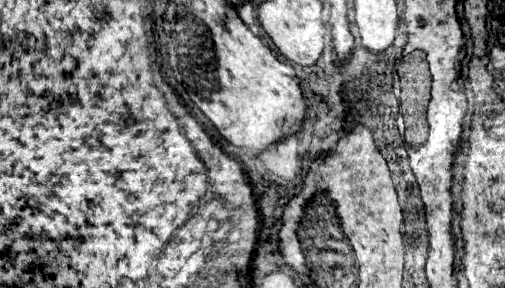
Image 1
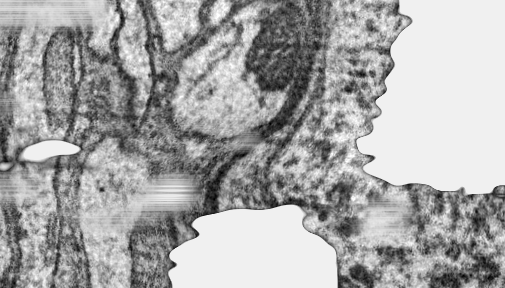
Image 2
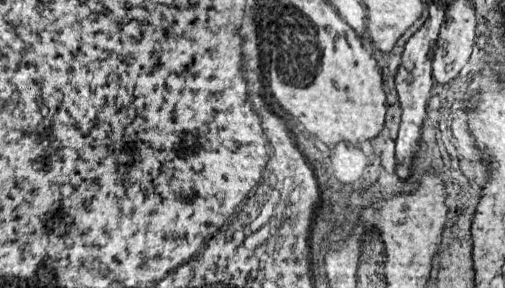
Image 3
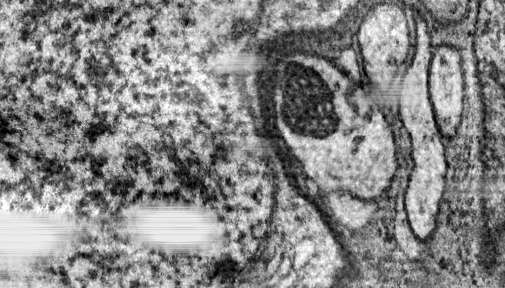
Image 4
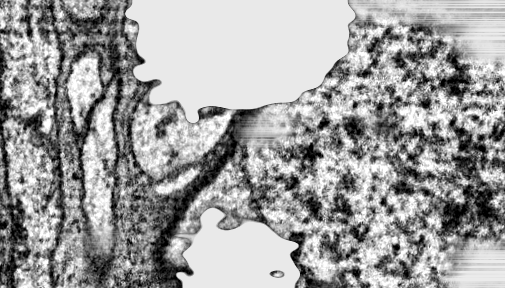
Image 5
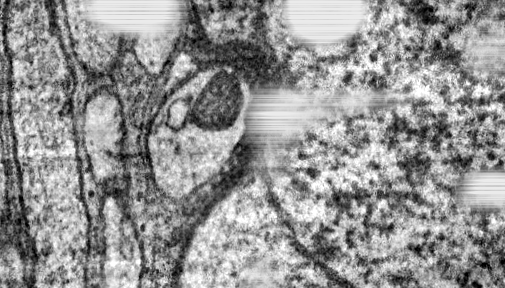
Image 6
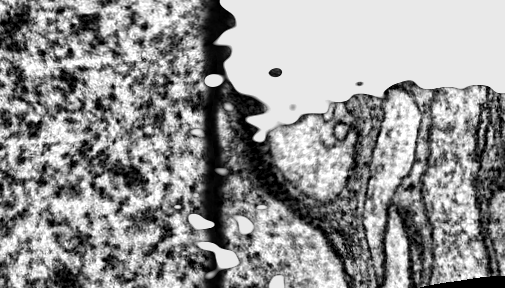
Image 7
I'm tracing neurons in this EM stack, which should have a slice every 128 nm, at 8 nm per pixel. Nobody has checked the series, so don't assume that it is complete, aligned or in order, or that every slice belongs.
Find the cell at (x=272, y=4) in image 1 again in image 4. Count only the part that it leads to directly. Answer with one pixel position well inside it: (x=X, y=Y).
(x=383, y=40)

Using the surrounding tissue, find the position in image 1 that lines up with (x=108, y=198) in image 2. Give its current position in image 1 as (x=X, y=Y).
(x=374, y=229)

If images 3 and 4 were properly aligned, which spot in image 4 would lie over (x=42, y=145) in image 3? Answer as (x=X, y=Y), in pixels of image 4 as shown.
(x=32, y=193)

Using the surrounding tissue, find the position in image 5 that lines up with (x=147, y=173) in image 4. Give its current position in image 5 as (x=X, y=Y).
(x=380, y=147)

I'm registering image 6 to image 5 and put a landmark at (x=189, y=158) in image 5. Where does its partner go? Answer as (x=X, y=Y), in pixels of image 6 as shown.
(x=210, y=161)

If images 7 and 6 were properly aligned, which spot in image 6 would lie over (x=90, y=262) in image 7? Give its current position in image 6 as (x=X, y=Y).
(x=445, y=244)

